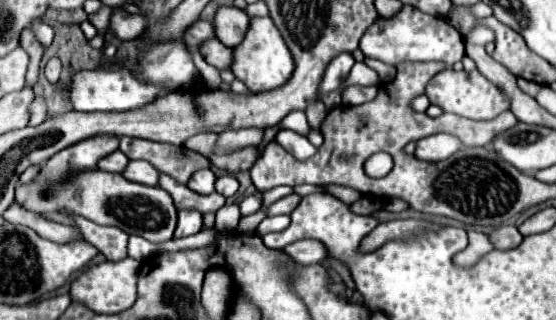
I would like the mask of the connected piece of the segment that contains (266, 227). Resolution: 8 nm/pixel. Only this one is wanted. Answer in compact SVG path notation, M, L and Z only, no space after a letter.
M277 215L277 217L265 217L259 227L257 227L257 235L263 237L265 233L271 233L271 231L281 231L289 225L289 215Z

